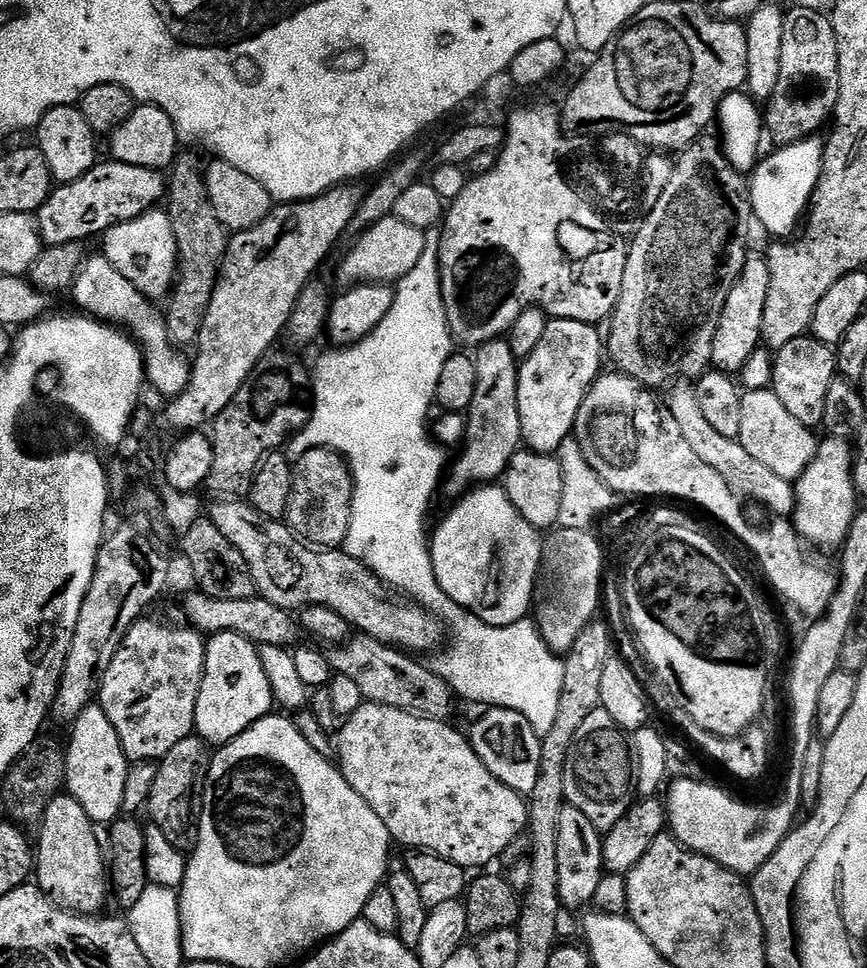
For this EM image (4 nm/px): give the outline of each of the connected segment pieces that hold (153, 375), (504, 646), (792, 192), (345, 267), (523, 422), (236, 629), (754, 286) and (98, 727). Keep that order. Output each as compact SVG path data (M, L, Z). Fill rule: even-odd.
M103 254L89 255L80 265L76 281L70 289L70 296L76 299L76 304L80 307L77 309L101 321L127 329L144 353L144 374L147 383L153 384L164 398L180 396L182 390L186 390L192 377L192 364L189 357L187 360L180 353L183 351L173 345L168 334L168 323L164 320L164 312L156 309L157 305L153 301L143 296L130 282L126 282L126 278L122 278L122 274L118 274L118 270L110 266Z
M432 266L428 276L420 276L416 274L411 277L410 283L412 288L400 288L394 298L394 306L390 306L390 314L386 314L386 318L382 318L382 322L378 322L378 326L367 336L357 342L357 344L349 344L347 346L336 346L328 352L316 364L316 372L311 373L310 383L312 385L312 403L310 405L310 415L307 417L306 423L299 429L290 440L292 446L291 455L293 457L306 454L308 448L333 448L334 451L340 453L345 460L348 461L348 469L352 472L352 517L350 518L350 526L348 527L348 536L344 539L342 545L343 551L353 556L358 562L362 562L371 572L379 576L386 584L391 584L394 588L399 588L406 596L417 600L426 611L432 613L437 620L441 621L446 629L447 644L439 654L433 655L430 660L430 667L444 679L448 687L452 689L457 697L460 696L464 700L473 700L476 704L484 704L480 706L491 706L493 708L509 708L510 710L518 710L518 714L522 714L526 718L526 722L530 722L530 726L534 726L534 730L542 738L546 734L550 734L550 726L554 726L554 717L558 715L558 698L562 694L562 678L564 677L564 662L557 653L548 647L547 642L542 638L540 629L536 627L531 619L525 618L514 622L510 626L490 626L486 622L478 619L475 612L468 612L462 606L458 606L458 602L454 602L454 598L450 598L450 594L446 594L446 590L442 590L442 586L438 586L438 578L434 574L434 566L432 565L432 554L430 551L430 540L424 536L424 515L428 512L428 503L432 500L432 495L438 492L442 484L442 477L446 472L446 460L444 464L445 449L441 445L434 442L430 435L430 419L428 420L428 411L434 408L436 399L436 391L438 390L438 377L442 375L442 366L446 366L446 358L453 355L454 341L452 331L448 328L448 319L446 318L446 310L444 309L444 299L442 298L442 290L440 289L440 269Z
M820 138L799 140L775 149L773 156L765 155L757 163L750 176L750 203L758 224L772 238L788 238L793 235L796 223L805 215L812 198L820 172L824 169L825 141Z
M394 215L382 218L355 237L356 245L345 254L340 264L341 285L387 284L397 282L403 276L411 277L424 256L424 236L421 229L406 226L406 222Z
M549 319L534 354L519 365L520 439L527 451L551 456L573 435L582 398L602 372L602 336L596 332L599 331L594 324Z
M192 590L192 593L184 600L184 616L188 619L185 621L201 634L233 632L242 638L251 640L252 643L257 646L263 646L265 644L287 645L289 643L287 640L290 639L295 632L298 632L297 625L294 623L293 613L289 611L289 609L274 606L274 602L265 600L259 595L251 596L249 600L246 598L210 598L202 591Z
M752 252L744 260L740 277L735 277L726 306L718 318L718 330L714 334L711 367L718 372L729 374L743 373L746 362L761 347L763 314L766 310L767 290L770 288L770 270L763 255Z
M89 706L71 725L72 737L66 740L64 778L67 795L73 796L97 826L111 825L124 812L122 798L126 794L126 778L130 762L122 750L122 742L110 726L110 718L99 706Z

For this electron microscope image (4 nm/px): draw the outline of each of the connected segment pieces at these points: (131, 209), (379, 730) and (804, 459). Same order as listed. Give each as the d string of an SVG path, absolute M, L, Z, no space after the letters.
M111 158L105 160L105 164L93 163L89 172L69 179L69 184L53 187L44 205L35 213L45 245L88 242L91 236L99 237L116 224L130 222L143 212L153 211L159 205L156 203L165 199L166 176L161 169L130 166Z
M365 702L339 725L338 756L340 752L340 760L338 759L338 767L350 782L352 789L375 810L378 818L382 818L382 822L386 822L386 830L392 835L393 841L397 845L405 844L405 849L408 850L433 852L435 856L446 858L466 870L473 870L472 868L484 870L488 868L486 866L491 860L498 859L515 842L516 836L523 837L525 835L528 826L528 801L521 793L510 790L510 786L498 782L498 778L494 778L494 774L490 774L490 770L486 770L482 758L478 758L478 754L472 748L471 739L465 733L463 736L458 729L451 728L450 725L451 723L442 720L415 716L406 710L398 710L394 706L381 706L381 704Z
M771 387L753 388L745 391L740 397L742 402L742 430L738 441L751 457L762 462L767 469L794 482L807 470L808 463L816 456L818 440L815 440L813 429L802 426L782 402L778 402L776 393Z

